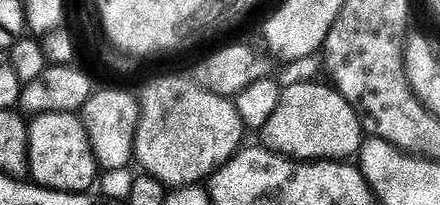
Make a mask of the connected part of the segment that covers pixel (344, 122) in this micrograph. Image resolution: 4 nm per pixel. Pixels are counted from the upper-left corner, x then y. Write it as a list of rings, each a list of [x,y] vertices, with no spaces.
[[[294,82],[282,92],[282,99],[272,114],[272,120],[260,131],[261,141],[267,150],[275,150],[299,162],[325,162],[350,160],[359,153],[364,141],[363,119],[356,107],[334,89],[318,82]]]

